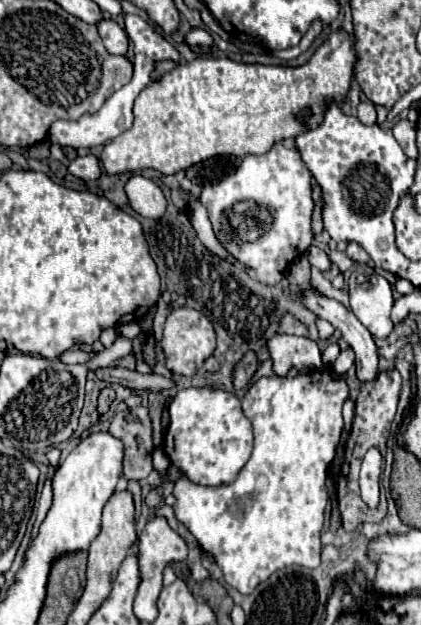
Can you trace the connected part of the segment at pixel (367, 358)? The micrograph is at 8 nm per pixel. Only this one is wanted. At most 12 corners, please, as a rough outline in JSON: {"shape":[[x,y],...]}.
{"shape":[[309,291],[307,309],[343,333],[355,351],[357,377],[377,377],[377,345],[339,301]]}

